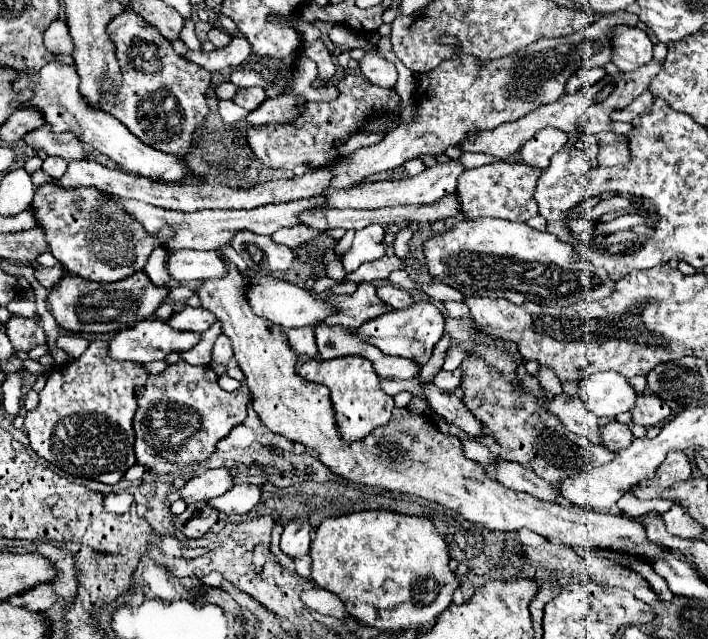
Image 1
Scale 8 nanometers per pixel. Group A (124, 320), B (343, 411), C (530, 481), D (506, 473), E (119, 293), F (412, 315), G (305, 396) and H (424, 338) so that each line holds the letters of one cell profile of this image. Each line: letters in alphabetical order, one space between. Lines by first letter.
A E
B
C D
F H
G

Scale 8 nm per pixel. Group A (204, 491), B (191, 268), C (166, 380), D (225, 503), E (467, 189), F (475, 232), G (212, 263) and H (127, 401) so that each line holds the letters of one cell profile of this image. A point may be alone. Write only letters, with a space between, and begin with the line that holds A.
A
B G
C
D
E
F
H

